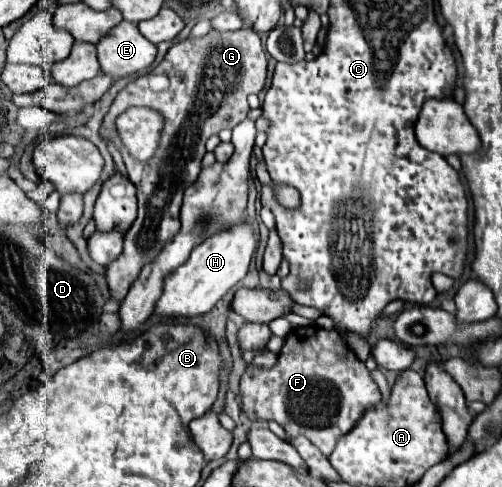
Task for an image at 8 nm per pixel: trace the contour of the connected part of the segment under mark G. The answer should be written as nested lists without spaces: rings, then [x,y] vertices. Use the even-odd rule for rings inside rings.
[[[252,28],[230,32],[210,30],[206,36],[176,42],[152,72],[142,74],[134,82],[130,82],[112,102],[100,134],[108,136],[122,152],[124,164],[128,168],[128,178],[138,190],[138,216],[124,234],[122,254],[108,266],[106,278],[112,296],[122,300],[134,278],[138,278],[142,266],[146,262],[152,262],[160,254],[164,242],[178,232],[178,212],[182,196],[184,190],[196,182],[202,170],[200,162],[204,158],[208,136],[218,134],[224,128],[232,130],[248,116],[250,108],[246,98],[250,92],[258,94],[264,88],[266,64],[268,60],[260,36]],[[130,106],[152,108],[164,118],[158,150],[148,162],[130,158],[126,146],[122,146],[118,134],[114,132],[114,120]]]

